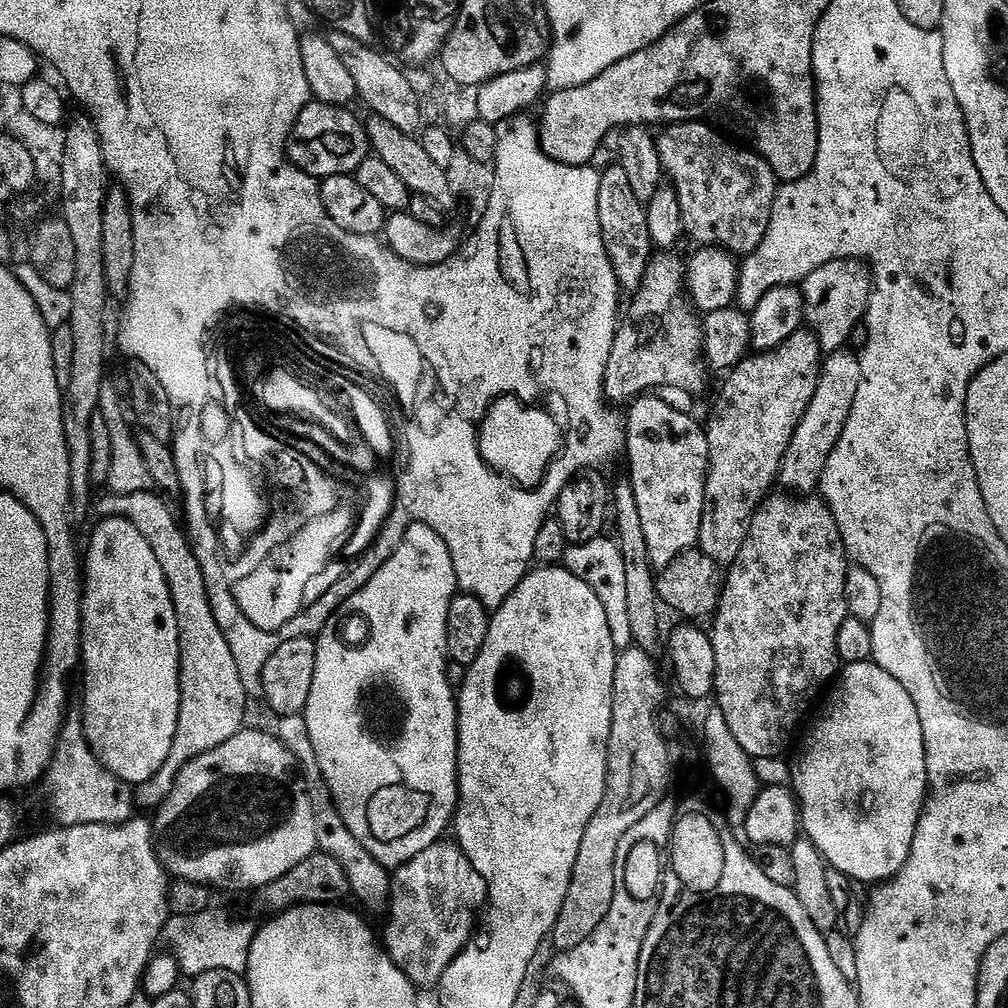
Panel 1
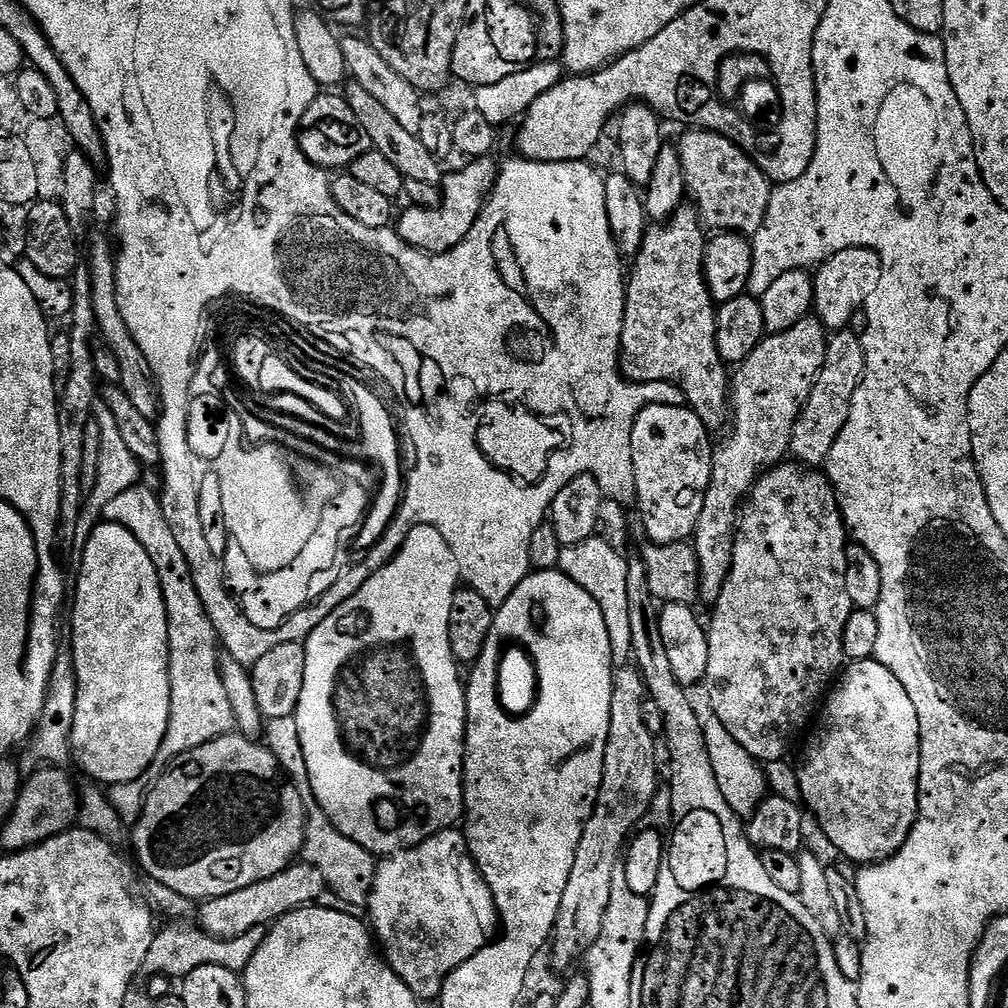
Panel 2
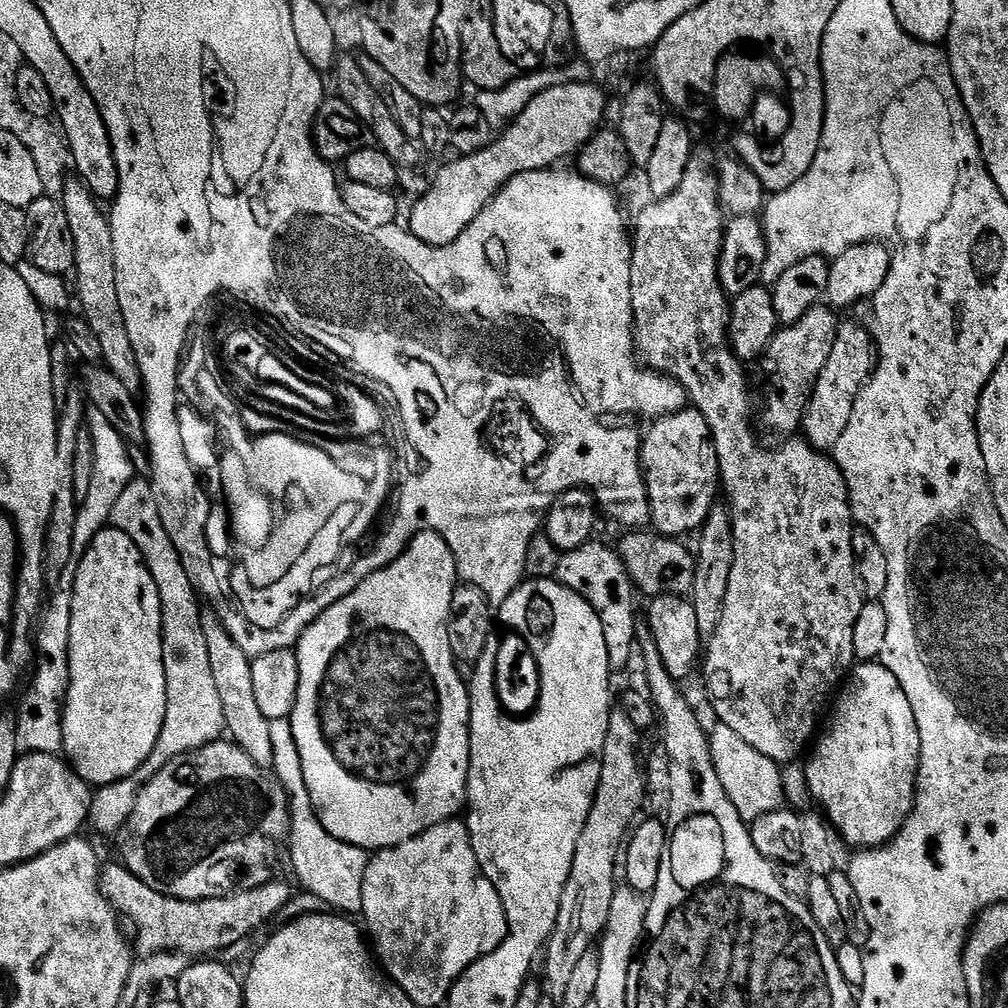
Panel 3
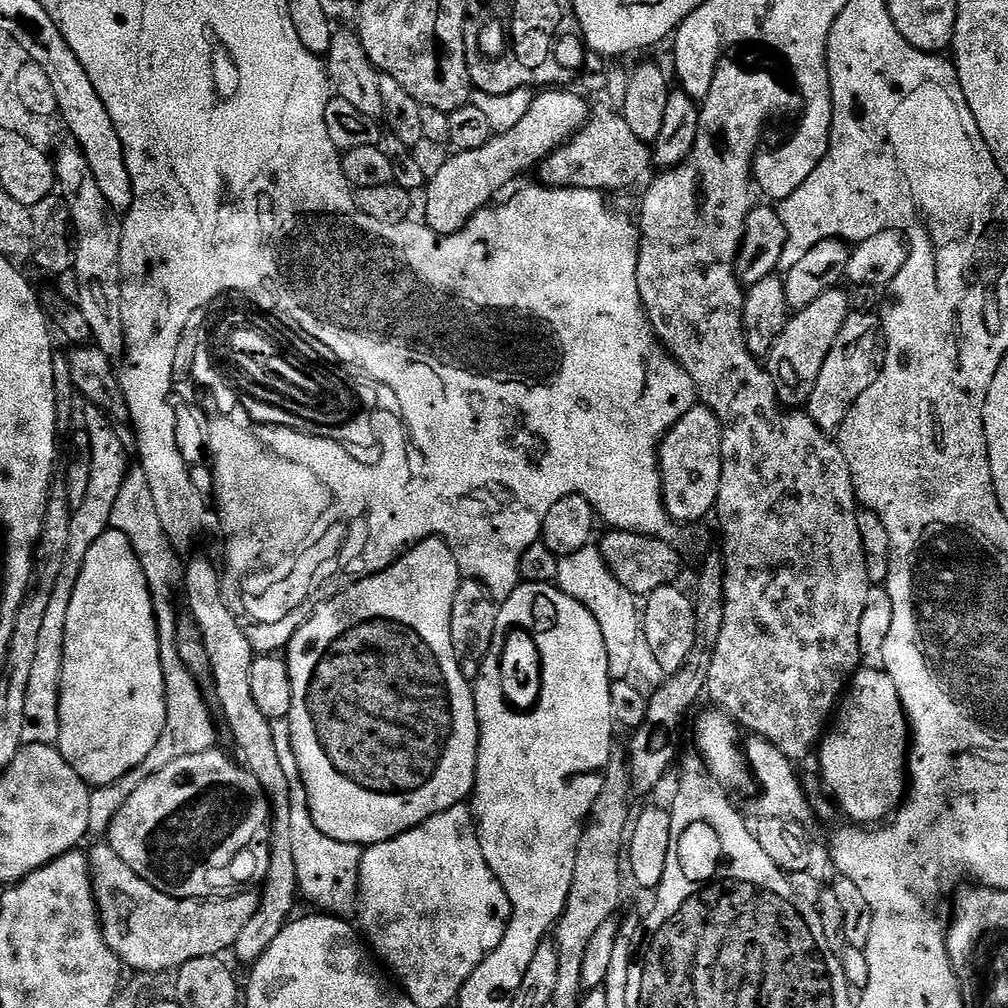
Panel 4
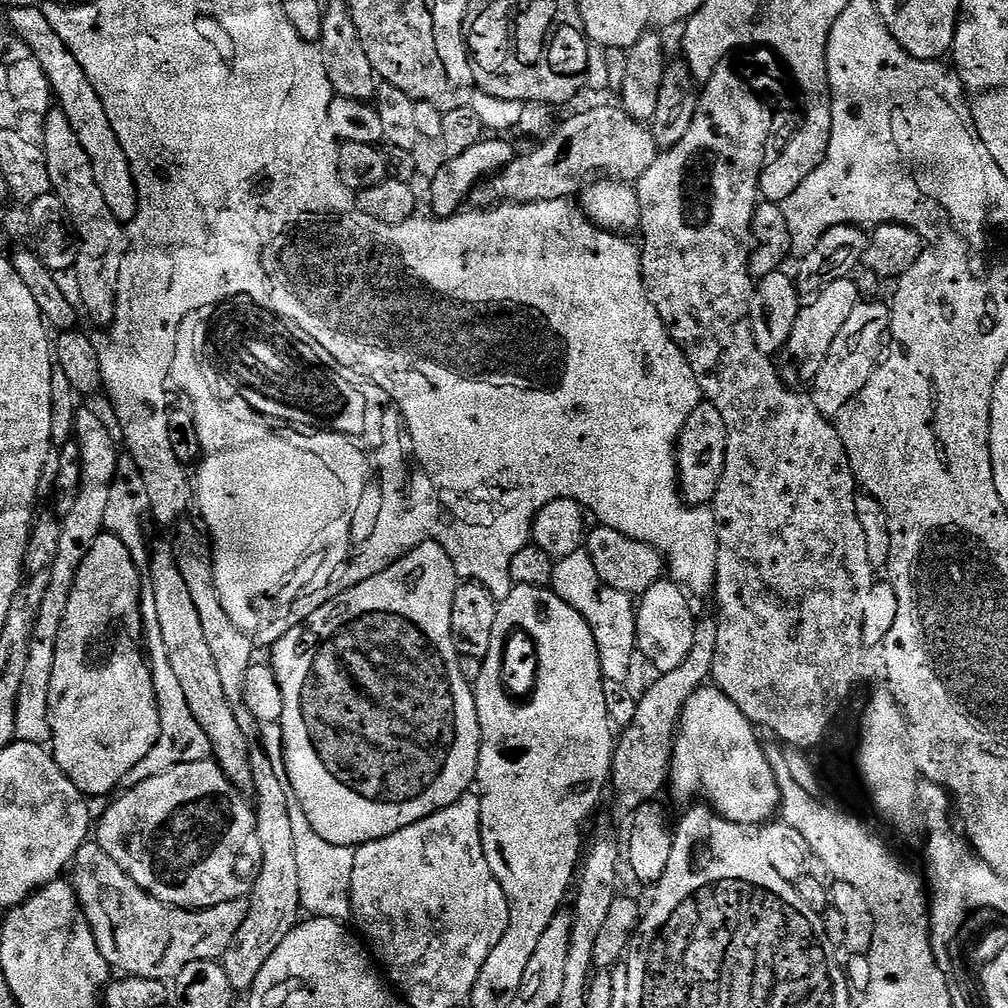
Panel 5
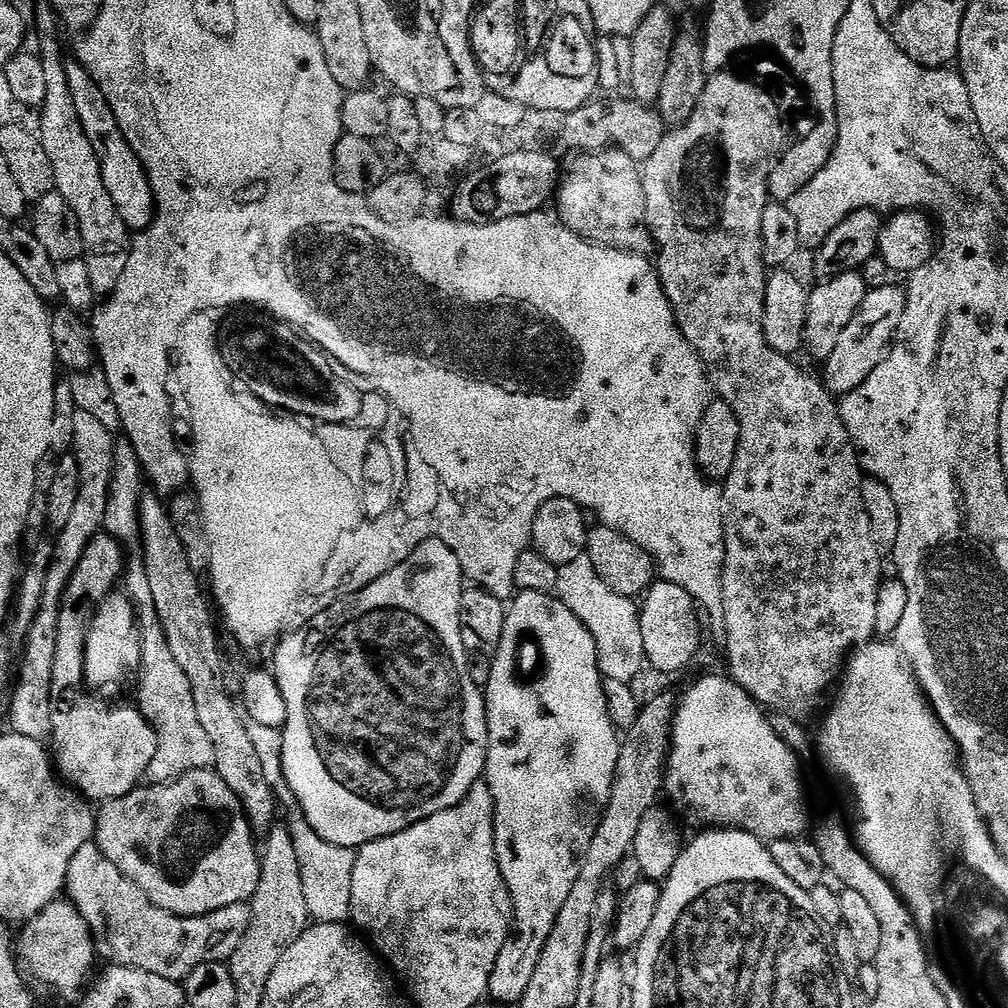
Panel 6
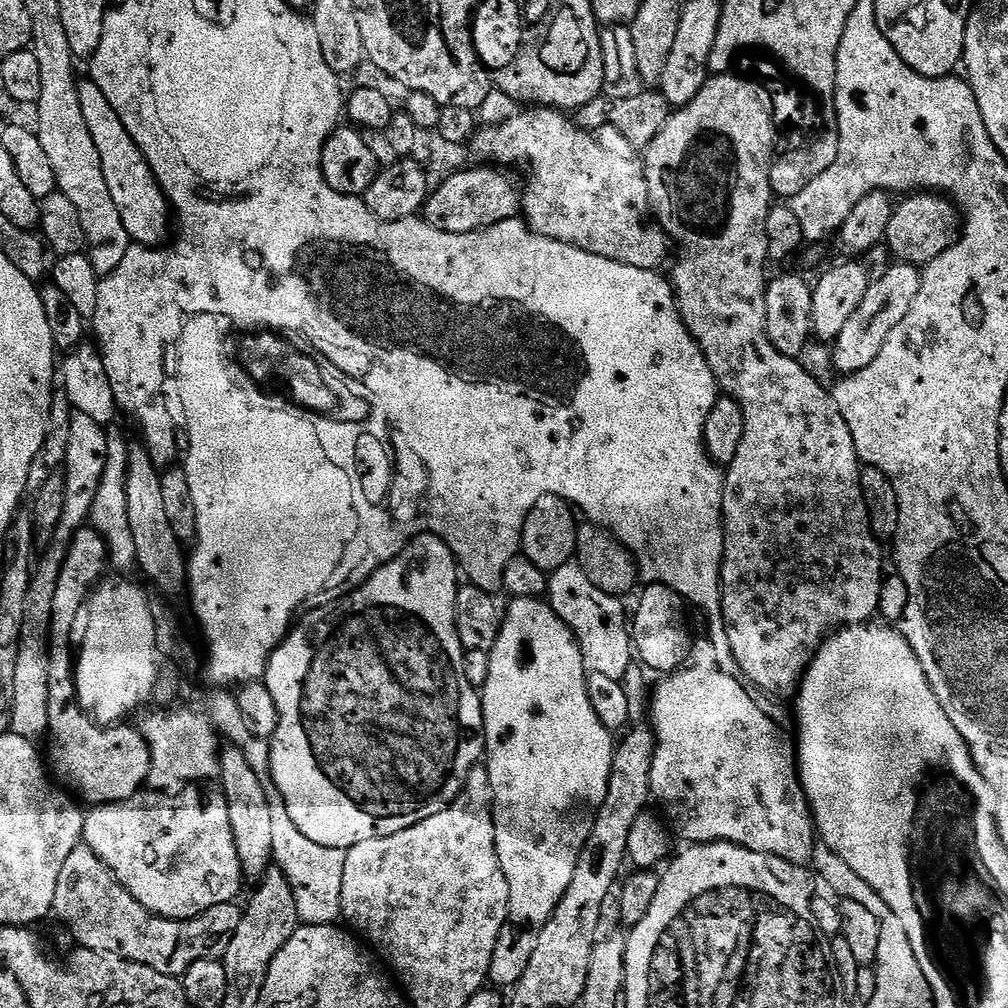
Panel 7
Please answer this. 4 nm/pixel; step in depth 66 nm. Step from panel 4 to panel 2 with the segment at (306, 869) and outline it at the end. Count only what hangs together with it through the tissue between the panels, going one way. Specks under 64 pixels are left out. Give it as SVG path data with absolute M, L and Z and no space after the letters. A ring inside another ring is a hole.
M295 715L267 721L267 736L267 747L271 748L272 753L276 755L276 761L280 764L285 776L300 791L304 807L303 859L319 870L325 885L341 900L341 902L339 901L341 905L352 910L363 909L372 893L372 883L376 877L378 863L377 857L373 853L367 852L362 846L358 846L358 842L342 835L332 825L330 818L322 810L322 806L314 798L310 786L310 774L306 770L306 754L302 754L302 742L298 738L298 722Z

